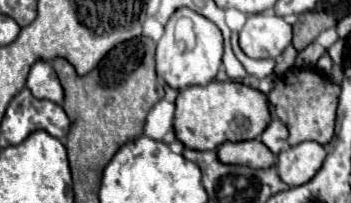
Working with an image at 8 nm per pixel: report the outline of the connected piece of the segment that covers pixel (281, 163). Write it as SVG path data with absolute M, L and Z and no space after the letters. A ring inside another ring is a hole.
M305 141L295 147L289 147L283 153L279 153L279 157L277 157L279 159L277 161L279 177L289 187L305 185L321 169L325 157L327 157L325 147L315 141Z

